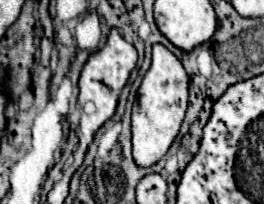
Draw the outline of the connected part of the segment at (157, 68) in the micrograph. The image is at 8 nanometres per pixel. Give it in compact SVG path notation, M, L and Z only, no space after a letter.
M162 45L152 49L152 65L138 89L138 105L132 109L132 145L134 161L138 167L150 167L158 163L178 137L184 113L188 107L188 73L182 63Z

